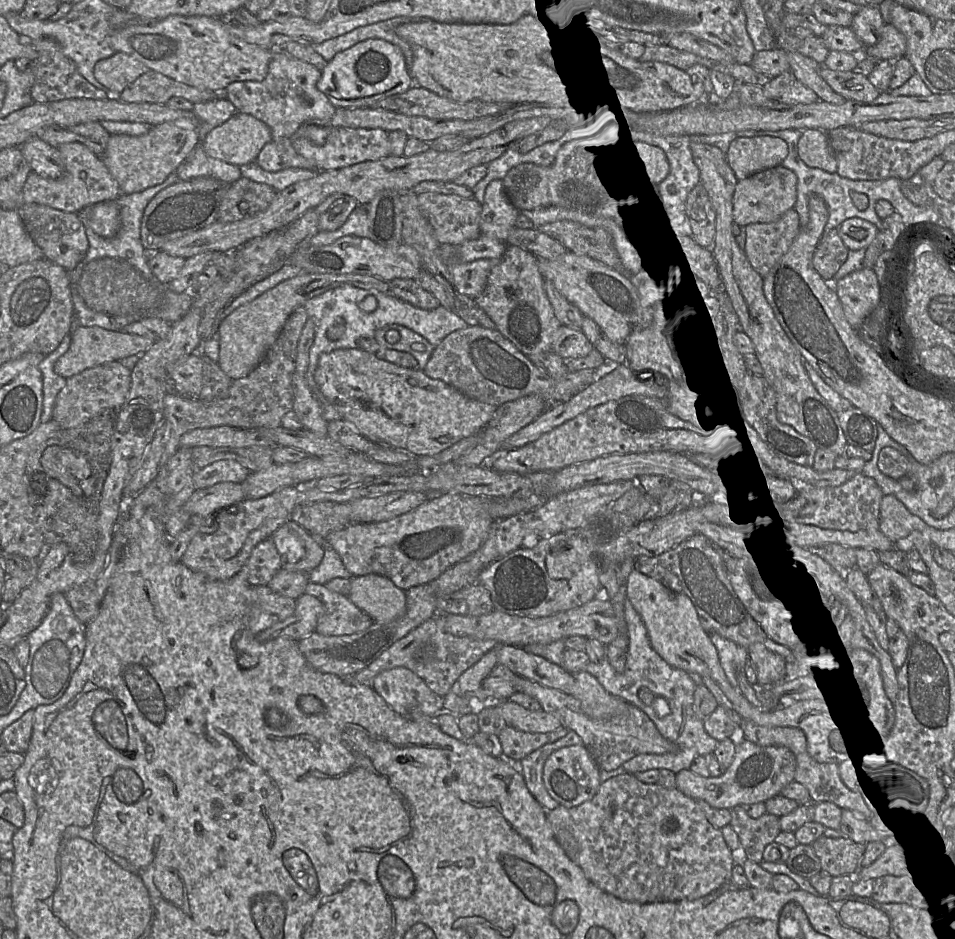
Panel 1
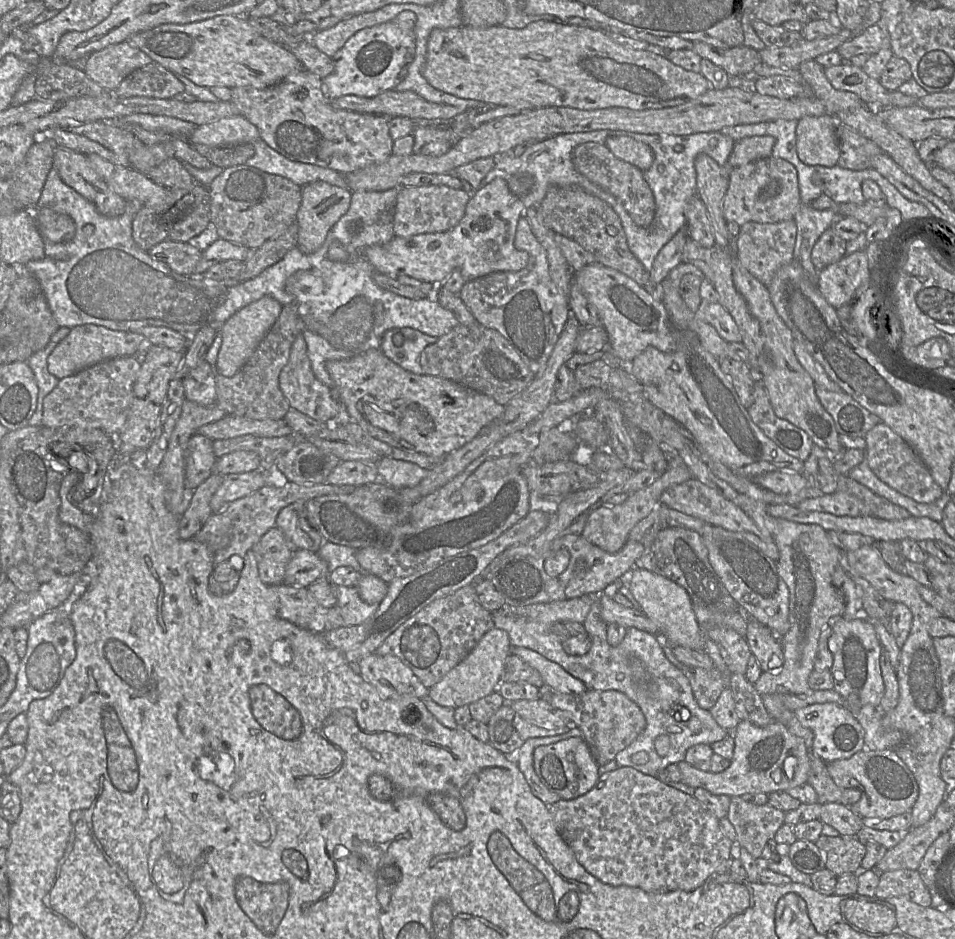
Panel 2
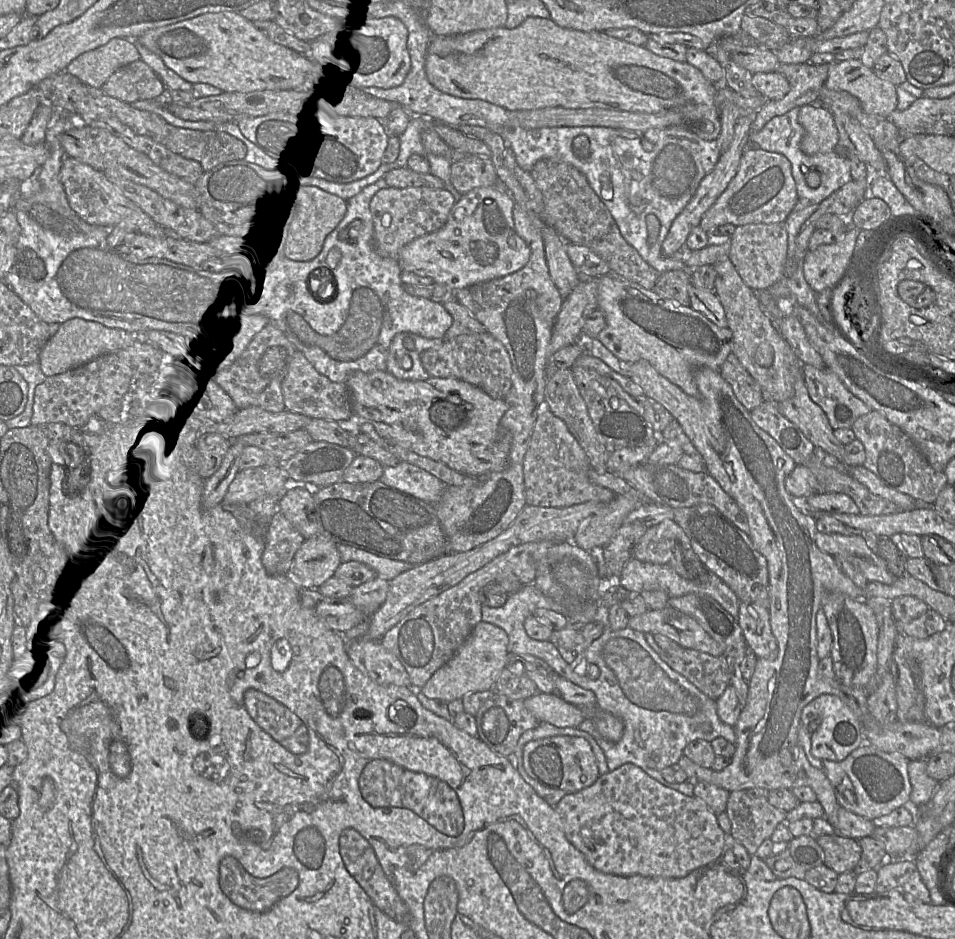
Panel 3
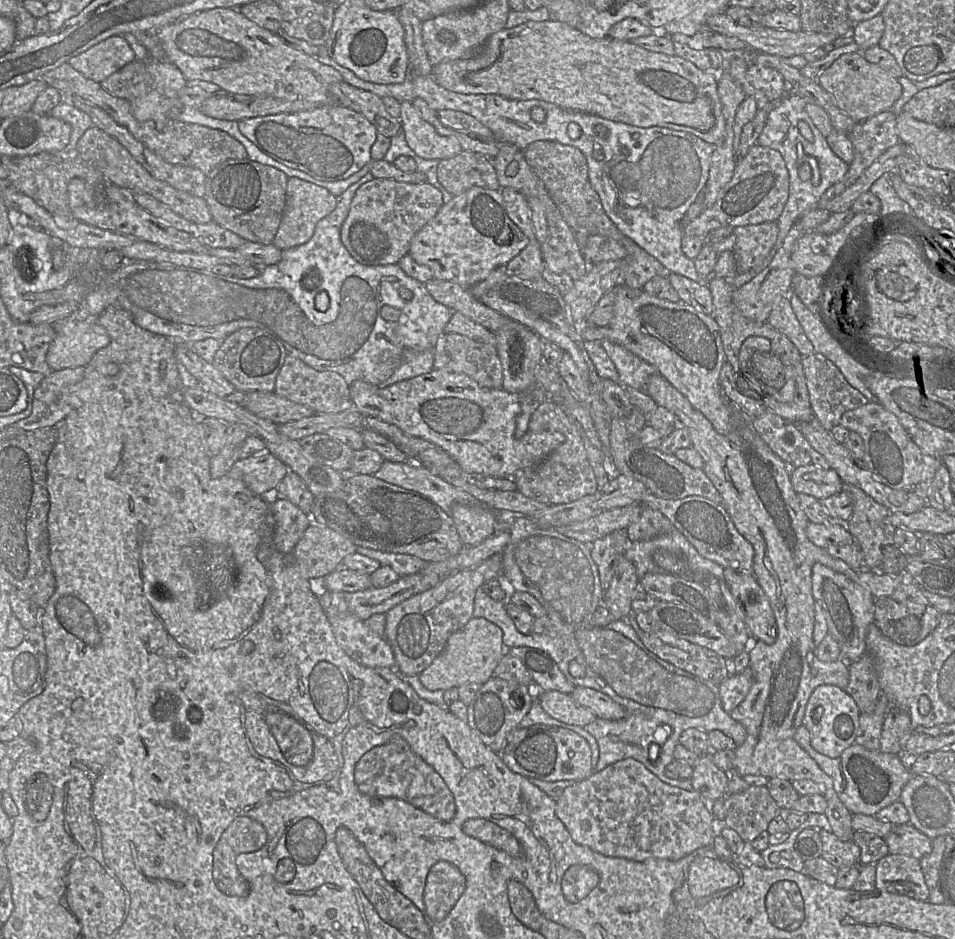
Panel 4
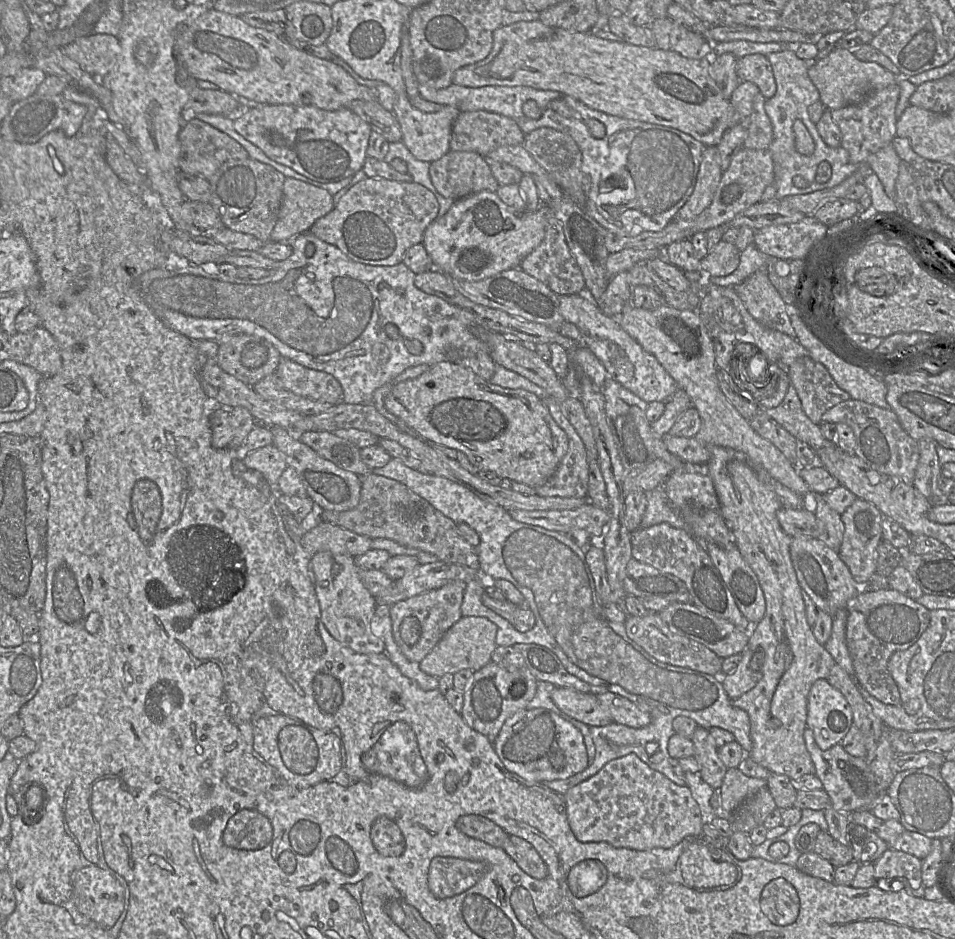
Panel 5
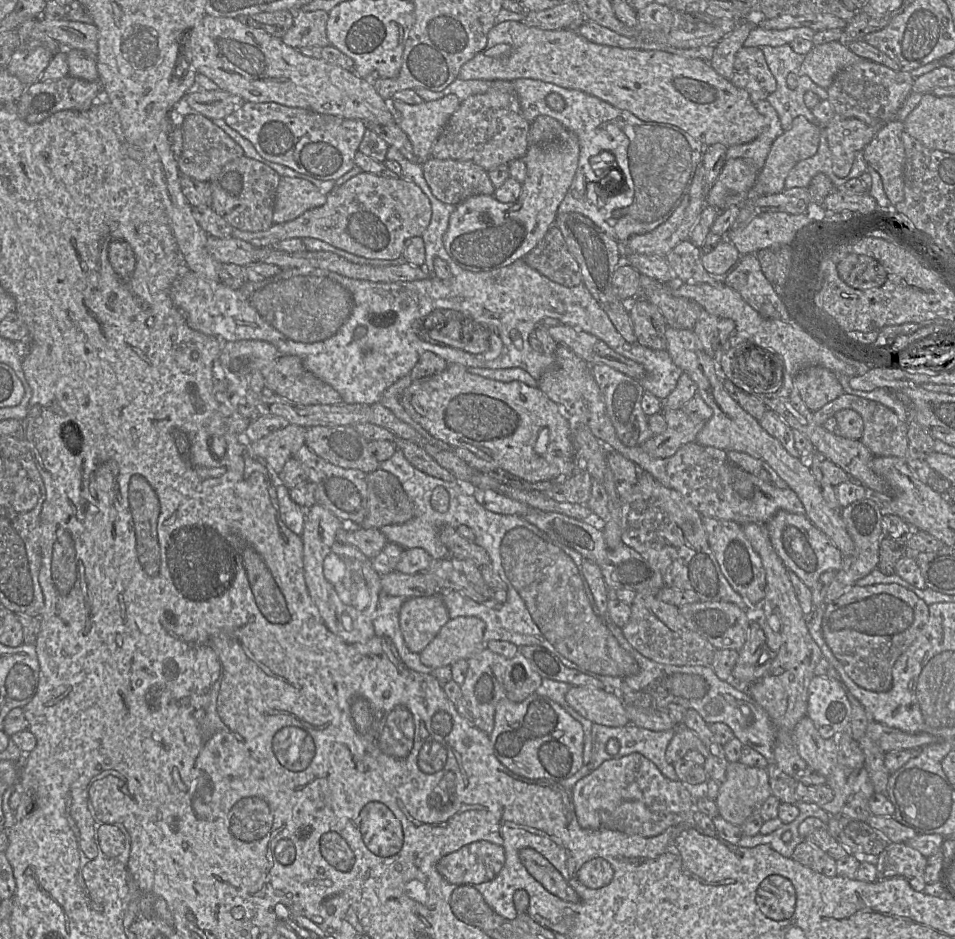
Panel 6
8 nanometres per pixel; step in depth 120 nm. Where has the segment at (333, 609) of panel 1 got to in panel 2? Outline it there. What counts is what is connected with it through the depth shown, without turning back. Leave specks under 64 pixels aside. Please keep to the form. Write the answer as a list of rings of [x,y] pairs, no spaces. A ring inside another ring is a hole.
[[[332,584],[333,591],[337,598],[337,606],[343,619],[343,627],[357,626],[377,611],[378,604],[368,604],[364,602],[358,593],[357,586],[346,587]]]

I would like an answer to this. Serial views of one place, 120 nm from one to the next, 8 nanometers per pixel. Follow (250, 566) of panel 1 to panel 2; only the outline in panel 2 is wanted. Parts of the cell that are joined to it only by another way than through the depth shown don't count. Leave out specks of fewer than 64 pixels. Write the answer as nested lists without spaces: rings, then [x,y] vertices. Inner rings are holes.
[[[277,526],[272,527],[252,550],[261,581],[267,585],[282,584],[286,567],[294,552],[283,532]]]

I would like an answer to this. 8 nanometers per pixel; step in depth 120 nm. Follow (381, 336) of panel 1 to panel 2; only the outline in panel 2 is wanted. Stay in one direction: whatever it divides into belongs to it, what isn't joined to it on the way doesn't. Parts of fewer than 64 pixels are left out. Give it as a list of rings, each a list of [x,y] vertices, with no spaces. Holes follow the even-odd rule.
[[[394,328],[385,332],[380,350],[403,369],[423,375],[425,373],[420,364],[421,353],[427,346],[436,343],[438,339],[414,328]],[[397,333],[404,336],[401,346],[394,344],[393,338]]]

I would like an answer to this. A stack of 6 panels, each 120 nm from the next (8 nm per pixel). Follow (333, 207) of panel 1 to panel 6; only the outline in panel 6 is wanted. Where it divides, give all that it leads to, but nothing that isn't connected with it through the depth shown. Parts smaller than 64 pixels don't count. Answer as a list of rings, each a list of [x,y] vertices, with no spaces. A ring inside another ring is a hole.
[[[281,177],[277,188],[273,223],[291,221],[307,210],[322,206],[327,195],[322,194],[312,183],[290,177]]]

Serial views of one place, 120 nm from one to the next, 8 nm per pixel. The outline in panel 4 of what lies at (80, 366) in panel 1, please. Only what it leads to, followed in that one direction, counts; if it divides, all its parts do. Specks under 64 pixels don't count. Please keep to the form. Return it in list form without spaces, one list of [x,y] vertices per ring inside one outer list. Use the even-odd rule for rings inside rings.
[[[67,319],[51,325],[56,337],[49,346],[46,362],[53,372],[85,367],[99,349],[110,343],[109,334],[95,319]]]

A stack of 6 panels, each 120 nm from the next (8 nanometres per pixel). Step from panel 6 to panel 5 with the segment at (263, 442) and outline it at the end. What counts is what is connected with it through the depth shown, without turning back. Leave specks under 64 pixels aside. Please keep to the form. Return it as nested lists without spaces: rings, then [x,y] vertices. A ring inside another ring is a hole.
[[[273,444],[246,453],[243,461],[248,468],[260,472],[275,487],[288,466],[284,454]]]

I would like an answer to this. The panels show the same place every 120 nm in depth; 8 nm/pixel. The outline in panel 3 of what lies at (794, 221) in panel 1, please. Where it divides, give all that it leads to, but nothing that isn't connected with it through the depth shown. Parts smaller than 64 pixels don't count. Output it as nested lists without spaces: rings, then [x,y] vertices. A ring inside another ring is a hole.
[[[784,222],[736,226],[727,255],[744,283],[753,291],[766,290],[785,276],[788,233]]]

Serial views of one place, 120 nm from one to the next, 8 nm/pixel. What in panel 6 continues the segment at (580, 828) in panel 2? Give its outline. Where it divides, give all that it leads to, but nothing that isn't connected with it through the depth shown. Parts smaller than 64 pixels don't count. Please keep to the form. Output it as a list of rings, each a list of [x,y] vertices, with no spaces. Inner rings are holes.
[[[640,753],[604,761],[572,788],[572,801],[584,829],[610,829],[630,835],[653,837],[678,824],[695,824],[695,799],[691,788],[672,781]]]

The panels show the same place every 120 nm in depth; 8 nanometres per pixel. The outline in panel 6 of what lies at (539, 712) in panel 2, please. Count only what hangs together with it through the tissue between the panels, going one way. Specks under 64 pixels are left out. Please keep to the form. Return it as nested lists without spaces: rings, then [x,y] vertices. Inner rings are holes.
[[[572,686],[565,696],[566,702],[592,723],[611,727],[628,725],[625,703],[614,691],[590,686]]]

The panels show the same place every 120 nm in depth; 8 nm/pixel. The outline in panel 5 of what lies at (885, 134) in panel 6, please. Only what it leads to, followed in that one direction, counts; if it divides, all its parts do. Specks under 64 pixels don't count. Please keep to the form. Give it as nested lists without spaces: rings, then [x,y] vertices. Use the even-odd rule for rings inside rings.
[[[892,143],[870,154],[866,159],[866,166],[869,166],[869,168],[877,174],[884,186],[886,194],[894,201],[899,163],[900,159]]]

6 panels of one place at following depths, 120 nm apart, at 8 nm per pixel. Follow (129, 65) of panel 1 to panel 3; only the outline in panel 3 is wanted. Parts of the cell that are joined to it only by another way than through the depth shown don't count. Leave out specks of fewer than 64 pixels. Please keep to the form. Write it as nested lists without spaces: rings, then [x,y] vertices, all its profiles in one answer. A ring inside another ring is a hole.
[[[114,38],[78,56],[66,67],[65,72],[87,86],[101,88],[117,70],[139,60],[141,57],[133,40]]]

